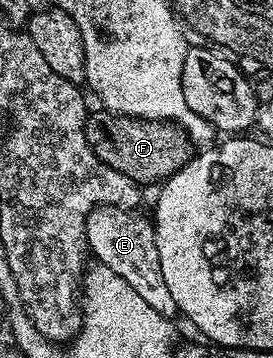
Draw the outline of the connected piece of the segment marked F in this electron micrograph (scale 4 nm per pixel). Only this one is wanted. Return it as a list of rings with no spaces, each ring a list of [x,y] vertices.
[[[97,108],[94,114],[93,111],[86,113],[85,135],[97,159],[115,168],[115,172],[123,172],[123,176],[142,188],[148,188],[152,182],[164,182],[176,170],[183,168],[195,154],[194,143],[174,123],[132,118],[104,108]]]

